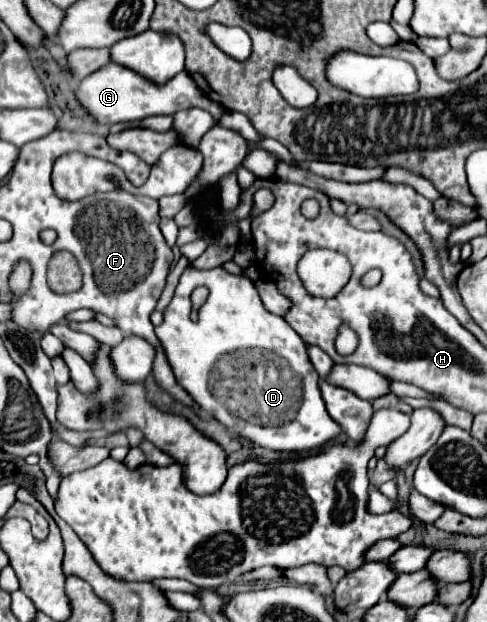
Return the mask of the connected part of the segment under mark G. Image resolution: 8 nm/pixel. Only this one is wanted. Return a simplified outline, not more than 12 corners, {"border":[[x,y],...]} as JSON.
{"border":[[117,63],[75,89],[101,125],[203,107],[181,71],[155,85]]}

